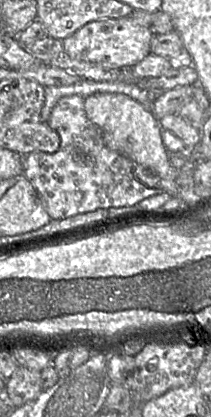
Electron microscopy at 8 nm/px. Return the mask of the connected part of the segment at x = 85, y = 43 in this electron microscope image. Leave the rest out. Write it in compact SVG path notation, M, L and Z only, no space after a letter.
M131 17L103 18L91 21L62 40L69 57L111 67L134 67L150 51L153 34Z

